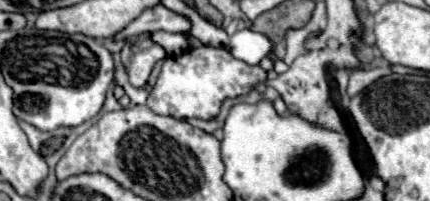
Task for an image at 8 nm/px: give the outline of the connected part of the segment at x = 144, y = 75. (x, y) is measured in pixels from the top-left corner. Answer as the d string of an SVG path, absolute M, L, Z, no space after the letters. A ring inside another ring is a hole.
M141 38L137 42L125 44L125 48L121 50L121 60L129 74L131 86L143 88L149 80L149 74L151 74L155 62L165 56L167 56L165 50L159 44L155 44L151 38ZM125 52L127 52L127 56L125 56Z

